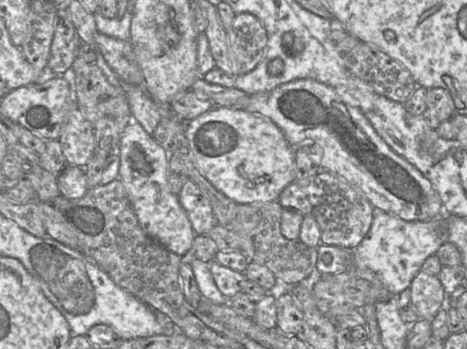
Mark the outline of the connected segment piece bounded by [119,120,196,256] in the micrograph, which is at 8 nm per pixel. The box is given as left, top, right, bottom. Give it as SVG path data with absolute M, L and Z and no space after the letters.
M132 120L120 136L119 157L119 179L143 231L168 250L180 256L185 256L193 244L196 233L191 226L186 211L179 203L178 196L174 195L169 189L167 182L169 154L167 148L156 142L137 121Z

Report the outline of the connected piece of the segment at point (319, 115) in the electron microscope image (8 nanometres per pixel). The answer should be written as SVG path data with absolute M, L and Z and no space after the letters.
M313 79L293 80L269 92L250 95L245 110L271 119L293 148L318 144L321 169L359 189L375 210L406 221L429 221L444 213L441 199L431 182L394 152L363 113L344 101L331 86Z

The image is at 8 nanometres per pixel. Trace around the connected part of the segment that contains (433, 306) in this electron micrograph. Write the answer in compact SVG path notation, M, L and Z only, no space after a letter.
M420 270L412 280L411 306L420 319L432 320L447 303L447 295L438 276Z

